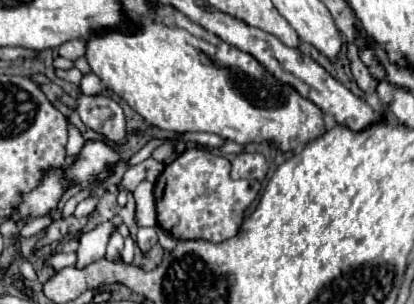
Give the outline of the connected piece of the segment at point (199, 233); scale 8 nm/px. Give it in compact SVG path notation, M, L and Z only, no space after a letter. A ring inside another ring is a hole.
M186 149L172 163L168 163L154 183L158 225L174 239L206 239L222 243L238 235L244 221L244 211L260 193L260 183L232 181L230 161L206 149ZM164 177L164 191L162 191Z

